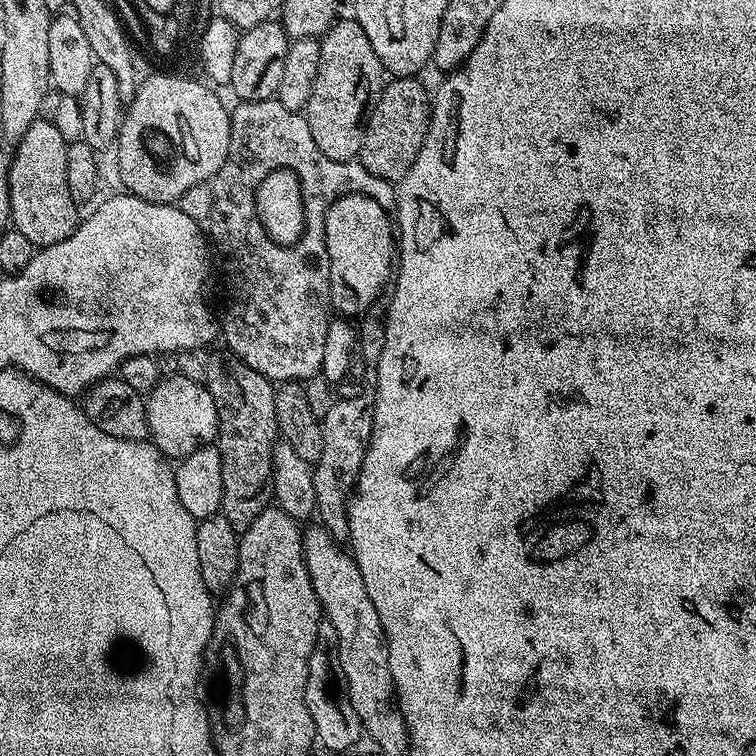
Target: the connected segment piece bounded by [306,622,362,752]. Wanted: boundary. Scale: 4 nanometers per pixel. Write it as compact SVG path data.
M322 622L318 626L316 635L316 651L312 654L312 660L308 663L309 680L306 682L306 706L310 710L310 718L314 722L316 740L324 748L329 748L332 752L344 752L347 748L355 746L362 740L362 729L360 719L354 710L354 706L348 701L348 690L343 686L331 684L334 661L336 654L336 631L334 626L327 622Z

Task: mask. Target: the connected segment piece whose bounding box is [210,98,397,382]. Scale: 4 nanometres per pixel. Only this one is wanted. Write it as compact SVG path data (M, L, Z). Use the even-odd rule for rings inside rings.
M276 98L270 100L245 100L237 103L231 109L230 115L232 125L230 126L230 146L226 158L222 162L222 166L216 172L214 179L211 181L212 193L214 194L214 206L210 217L210 225L212 224L212 236L210 232L210 244L213 249L220 251L220 260L224 260L224 272L228 272L228 285L223 287L223 291L228 296L228 301L224 304L224 320L222 316L222 340L226 343L227 351L233 352L242 363L250 366L250 370L258 370L258 374L262 374L267 380L273 382L303 382L310 376L317 375L322 366L322 354L312 354L312 344L320 344L322 342L322 324L328 324L330 319L330 303L328 290L328 271L330 270L330 262L327 258L326 238L324 237L324 223L326 222L326 214L328 207L335 202L340 196L344 195L368 195L372 199L376 199L379 206L384 207L387 211L395 211L397 189L391 183L382 178L378 178L374 174L370 174L370 170L366 170L366 166L361 164L359 159L355 160L331 160L326 158L326 154L322 154L322 150L318 150L318 146L314 142L314 138L310 134L310 126L308 125L307 115L301 114L299 111L291 112L282 106ZM276 169L293 170L300 180L304 195L304 232L301 234L296 244L276 244L275 241L268 236L263 228L262 222L256 213L256 189L272 171Z

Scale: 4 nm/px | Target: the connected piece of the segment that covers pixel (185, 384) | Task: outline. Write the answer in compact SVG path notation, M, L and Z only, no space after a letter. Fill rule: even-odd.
M179 374L161 379L155 384L144 401L144 410L148 419L148 435L150 443L166 458L183 458L194 450L211 445L217 439L218 410L214 410L214 398L210 398L210 390L198 382L190 382L190 378Z

